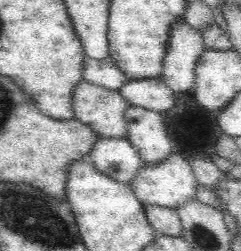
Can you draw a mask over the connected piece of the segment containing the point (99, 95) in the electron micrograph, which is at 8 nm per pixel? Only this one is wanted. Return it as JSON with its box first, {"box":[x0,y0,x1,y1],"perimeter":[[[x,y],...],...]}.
{"box":[73,80,129,139],"perimeter":[[[86,80],[76,86],[73,108],[75,119],[89,125],[101,138],[127,139],[129,103],[116,90],[109,90]]]}

